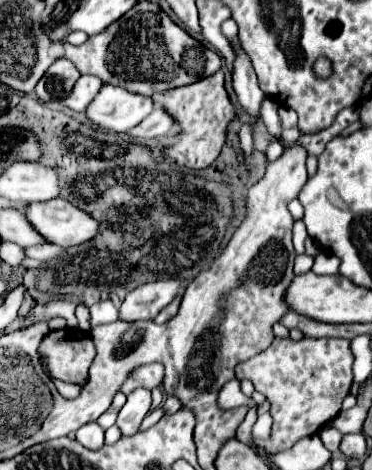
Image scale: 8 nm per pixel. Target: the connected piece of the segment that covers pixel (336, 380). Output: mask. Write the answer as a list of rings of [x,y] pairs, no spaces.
[[[275,337],[271,347],[261,355],[247,359],[235,367],[237,379],[249,379],[257,385],[257,391],[265,393],[271,403],[273,423],[267,440],[255,440],[255,446],[279,453],[293,447],[299,439],[315,435],[325,427],[341,409],[343,399],[349,395],[353,383],[353,353],[347,339],[315,339],[303,337],[293,341],[291,337]]]

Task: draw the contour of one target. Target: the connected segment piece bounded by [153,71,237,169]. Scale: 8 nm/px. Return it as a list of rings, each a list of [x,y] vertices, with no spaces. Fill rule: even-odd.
[[[217,71],[215,75],[205,77],[203,81],[171,89],[167,93],[155,93],[153,101],[157,105],[163,105],[181,125],[181,139],[171,147],[165,147],[165,155],[173,157],[179,165],[185,165],[189,169],[209,167],[225,145],[229,125],[237,119],[233,103],[225,91],[223,71]]]

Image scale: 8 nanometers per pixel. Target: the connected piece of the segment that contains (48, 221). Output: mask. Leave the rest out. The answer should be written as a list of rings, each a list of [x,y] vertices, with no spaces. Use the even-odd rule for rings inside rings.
[[[51,199],[45,203],[31,203],[25,211],[31,225],[51,243],[73,247],[97,237],[101,223],[87,211],[75,207],[65,199]]]

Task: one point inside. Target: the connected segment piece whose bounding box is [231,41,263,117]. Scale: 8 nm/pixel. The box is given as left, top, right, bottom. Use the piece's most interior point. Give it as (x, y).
(244, 81)

